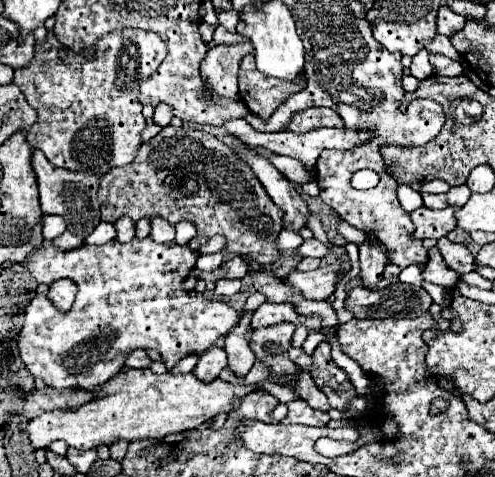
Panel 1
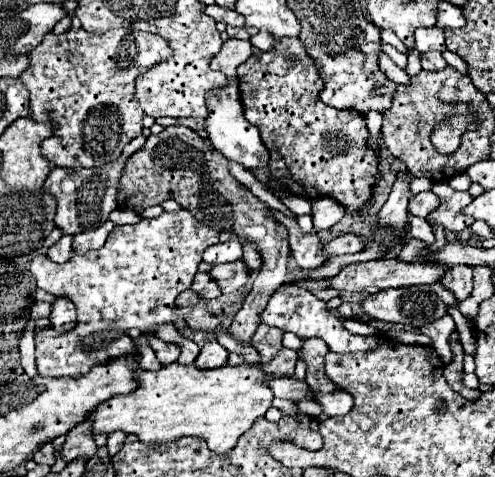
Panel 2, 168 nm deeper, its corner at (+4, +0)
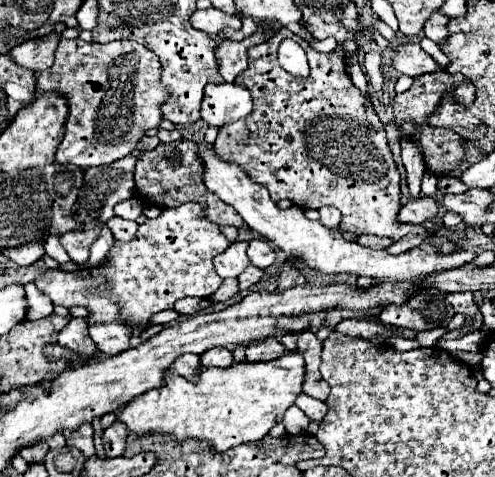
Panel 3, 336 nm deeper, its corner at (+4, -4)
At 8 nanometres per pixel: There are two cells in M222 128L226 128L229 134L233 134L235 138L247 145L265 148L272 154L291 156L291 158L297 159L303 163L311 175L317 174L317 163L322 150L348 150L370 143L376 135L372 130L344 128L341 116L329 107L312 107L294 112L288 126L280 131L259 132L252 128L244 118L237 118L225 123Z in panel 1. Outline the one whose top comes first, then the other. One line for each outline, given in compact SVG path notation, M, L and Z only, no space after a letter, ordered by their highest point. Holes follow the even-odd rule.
M312 107L294 112L288 126L284 130L303 134L310 132L310 130L317 130L318 128L343 127L344 122L335 110L329 107Z
M237 118L236 120L225 123L222 128L226 128L229 134L233 134L235 138L240 139L243 143L251 145L252 147L265 148L268 152L277 155L285 155L299 162L302 162L305 169L311 175L317 174L317 163L322 150L325 149L339 149L348 150L356 146L370 143L374 139L376 133L372 130L366 129L349 129L349 128L318 128L317 130L310 130L303 134L296 132L289 132L289 130L259 132L247 123L244 118Z

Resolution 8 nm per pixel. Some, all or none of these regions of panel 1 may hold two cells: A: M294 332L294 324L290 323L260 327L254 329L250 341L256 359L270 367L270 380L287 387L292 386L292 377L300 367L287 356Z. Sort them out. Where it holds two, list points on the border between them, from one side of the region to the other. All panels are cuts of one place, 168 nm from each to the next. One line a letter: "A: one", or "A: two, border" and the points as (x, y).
A: one

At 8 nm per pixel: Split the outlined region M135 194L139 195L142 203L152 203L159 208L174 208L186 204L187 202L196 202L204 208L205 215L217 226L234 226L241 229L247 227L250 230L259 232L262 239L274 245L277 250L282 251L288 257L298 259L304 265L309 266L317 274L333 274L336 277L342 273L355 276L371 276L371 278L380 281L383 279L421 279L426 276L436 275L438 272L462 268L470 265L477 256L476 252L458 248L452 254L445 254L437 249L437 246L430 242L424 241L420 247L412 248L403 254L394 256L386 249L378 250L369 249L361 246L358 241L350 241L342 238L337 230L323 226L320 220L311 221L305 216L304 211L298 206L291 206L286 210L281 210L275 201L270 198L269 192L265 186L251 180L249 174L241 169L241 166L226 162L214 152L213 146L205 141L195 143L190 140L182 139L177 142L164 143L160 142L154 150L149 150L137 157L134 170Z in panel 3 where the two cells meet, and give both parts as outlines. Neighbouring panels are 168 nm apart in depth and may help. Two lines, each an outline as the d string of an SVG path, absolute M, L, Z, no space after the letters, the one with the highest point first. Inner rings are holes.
M182 139L177 142L160 142L154 150L149 150L137 157L134 182L135 194L139 195L142 203L152 203L159 208L174 208L196 202L204 208L205 215L217 226L234 226L241 229L246 227L241 216L229 204L225 204L217 195L207 189L202 180L203 163L198 156L198 147L195 142Z
M205 141L196 143L198 147L198 156L203 163L202 180L208 190L213 192L213 195L217 195L218 199L221 199L225 204L229 204L229 207L233 207L234 211L237 211L238 215L242 218L242 223L245 223L246 227L250 230L259 232L262 239L274 245L277 250L282 251L288 257L298 259L304 265L309 266L317 274L325 272L325 274L333 274L331 277L336 277L342 273L355 276L371 276L371 278L380 281L383 279L421 279L426 276L436 275L438 272L444 272L445 270L452 270L462 268L466 265L470 265L473 259L477 256L476 252L471 250L464 250L458 248L457 251L452 254L445 254L437 249L437 246L430 242L424 241L420 247L412 248L410 251L406 251L403 254L394 256L390 254L386 249L381 248L378 250L369 249L365 246L361 246L358 241L350 241L342 238L337 230L330 229L327 226L323 226L320 220L311 221L305 216L304 211L298 206L291 206L286 210L281 210L275 201L270 198L269 192L265 189L265 186L257 183L257 181L251 180L249 174L245 170L241 169L241 166L226 162L218 156L217 152L214 152L213 146L207 144Z

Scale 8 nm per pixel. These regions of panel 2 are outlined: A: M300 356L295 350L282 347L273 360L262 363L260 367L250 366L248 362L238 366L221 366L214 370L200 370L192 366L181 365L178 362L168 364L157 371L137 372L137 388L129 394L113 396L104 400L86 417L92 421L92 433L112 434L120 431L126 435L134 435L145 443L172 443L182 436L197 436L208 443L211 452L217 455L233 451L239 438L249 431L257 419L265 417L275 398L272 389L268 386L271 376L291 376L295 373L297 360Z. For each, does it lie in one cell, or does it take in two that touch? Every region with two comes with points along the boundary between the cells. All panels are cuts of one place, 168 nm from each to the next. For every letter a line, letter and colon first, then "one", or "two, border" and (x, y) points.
A: one

